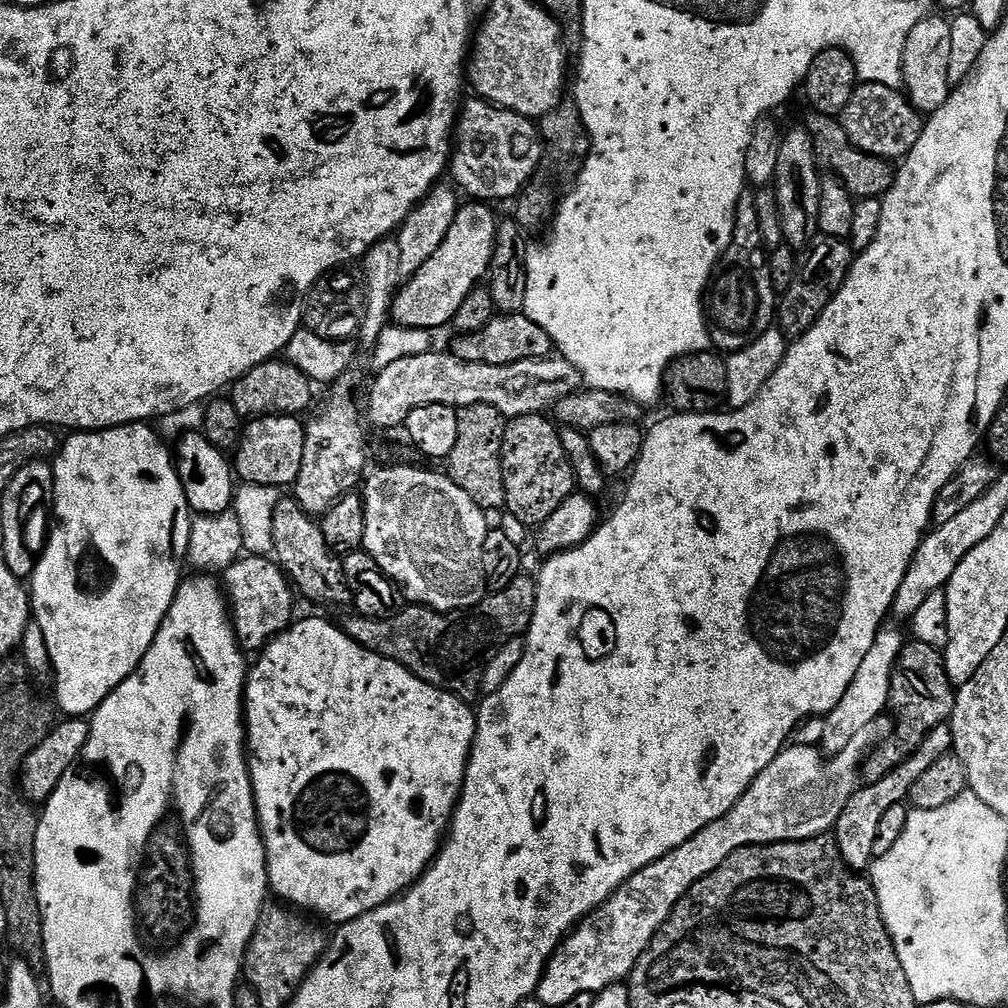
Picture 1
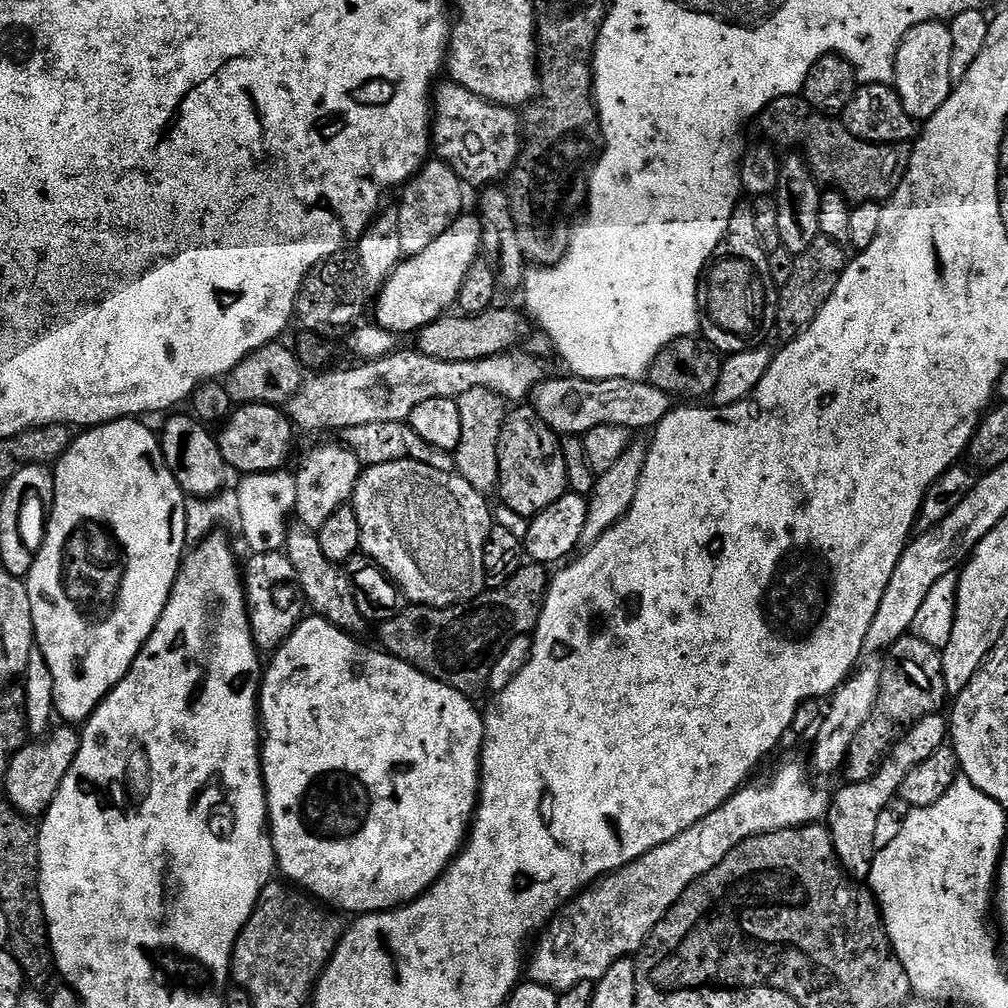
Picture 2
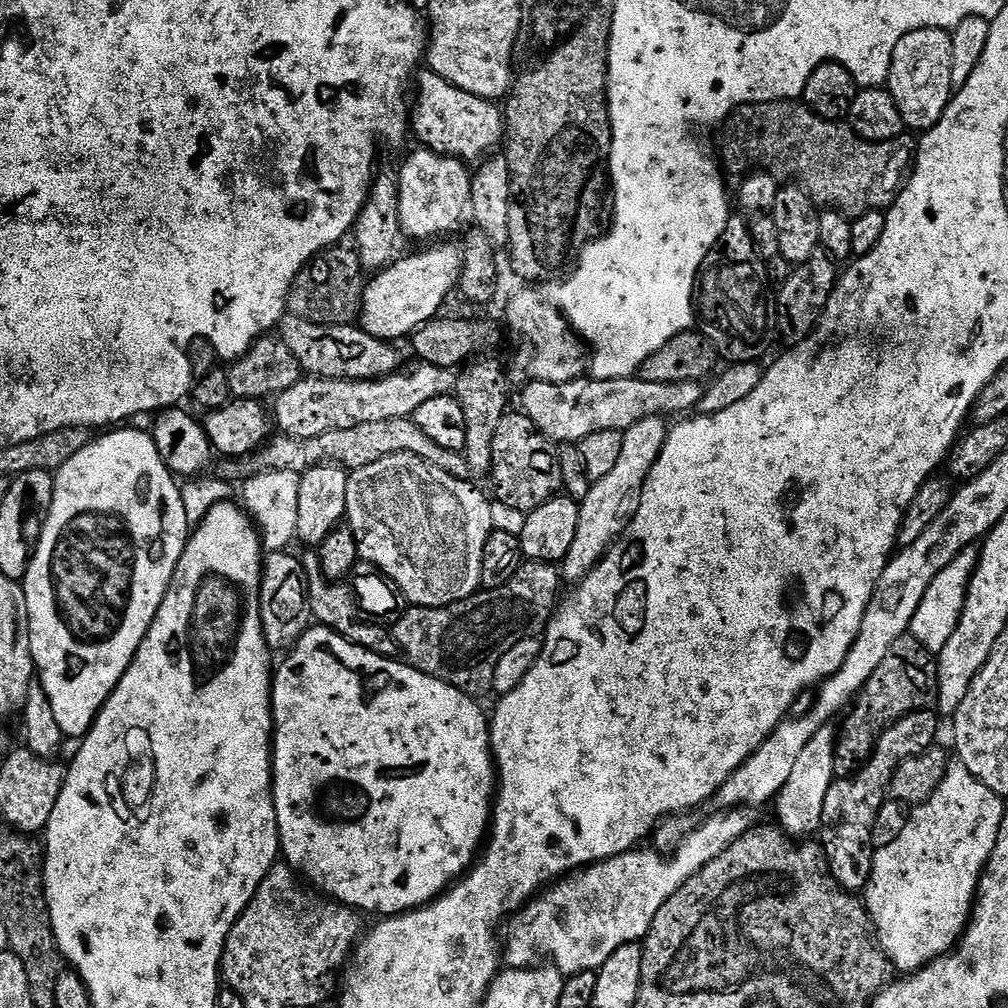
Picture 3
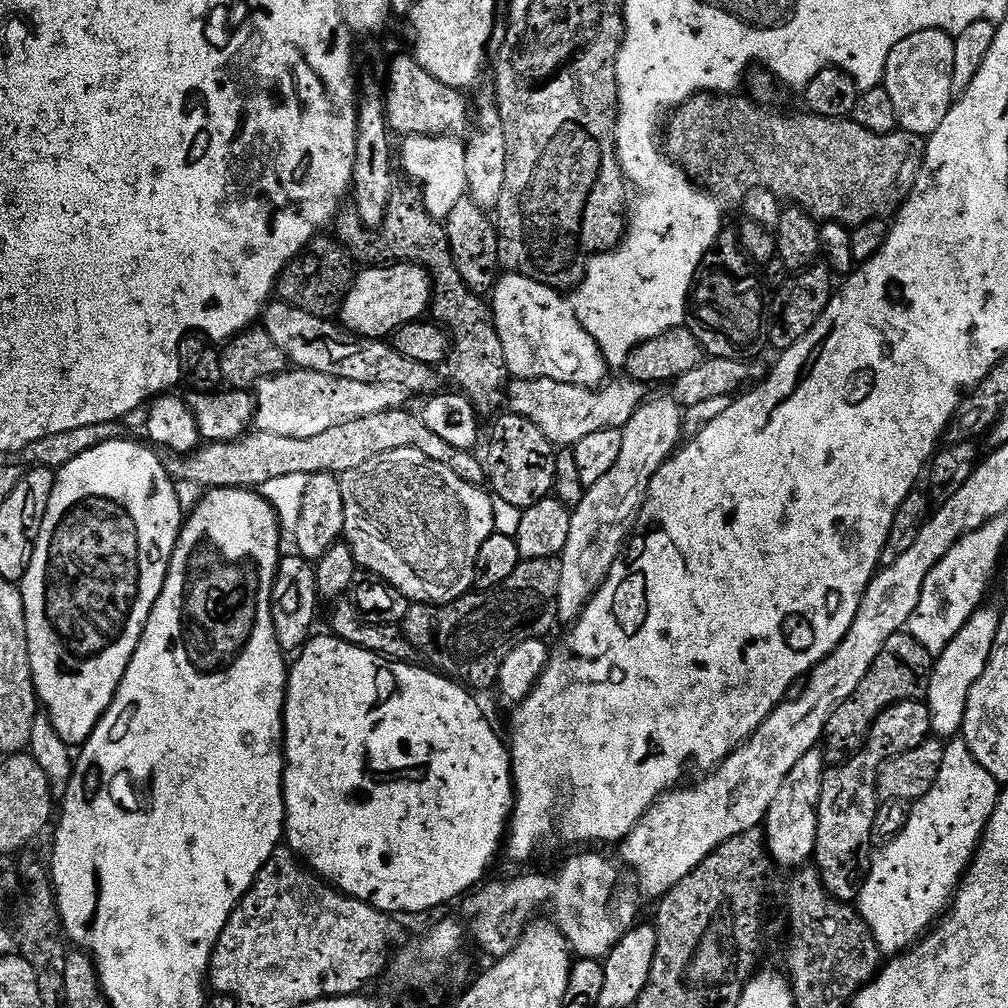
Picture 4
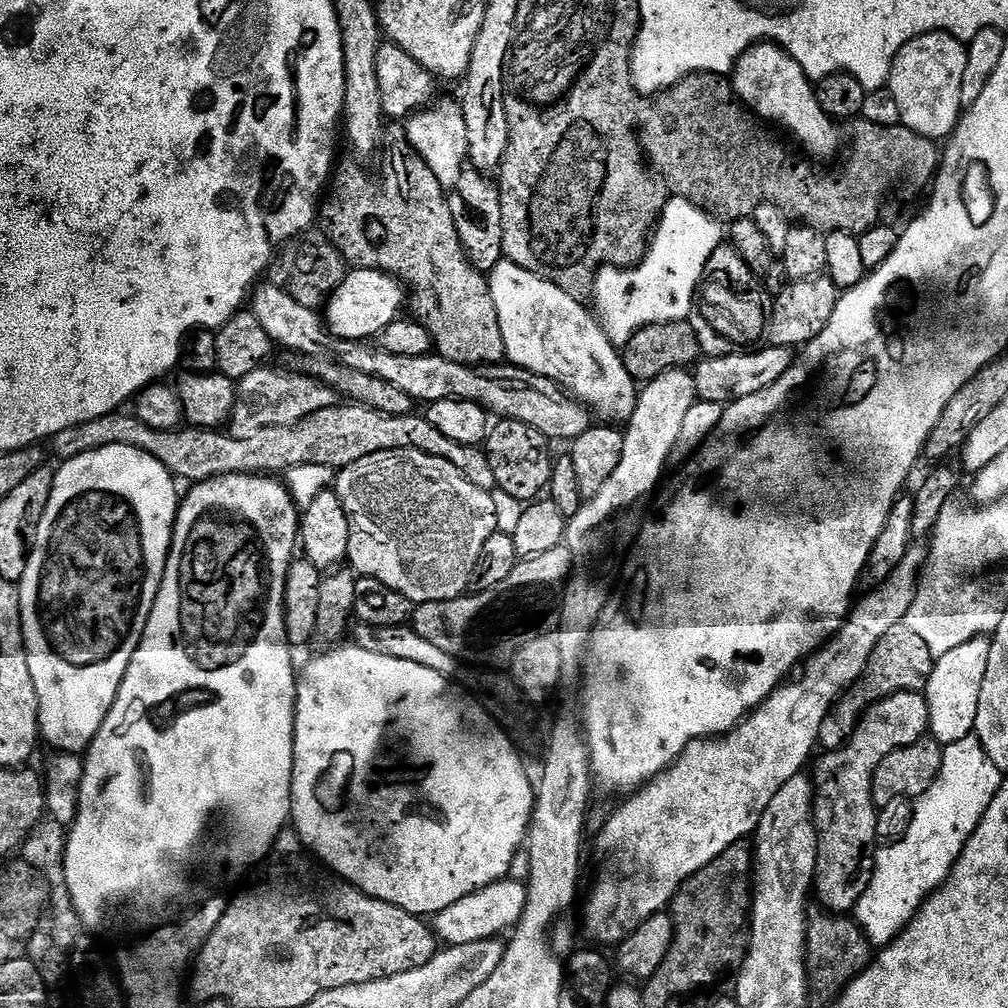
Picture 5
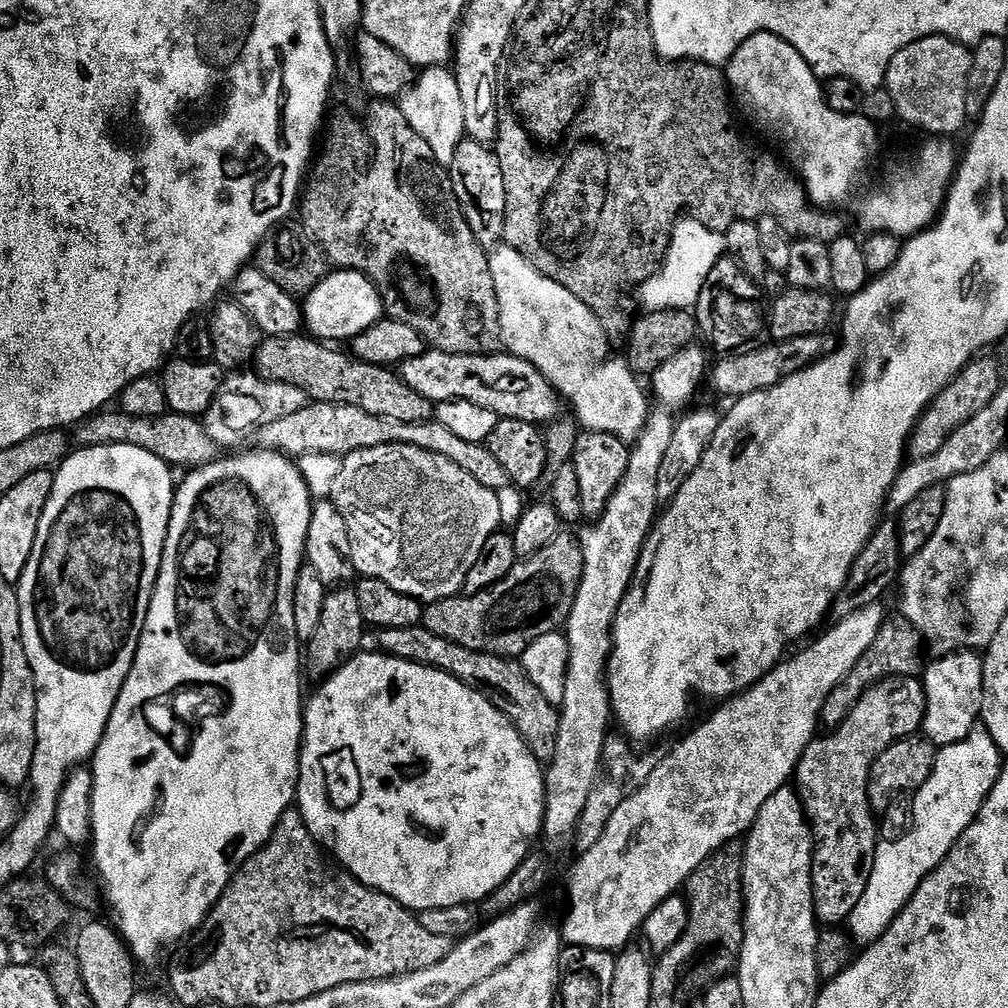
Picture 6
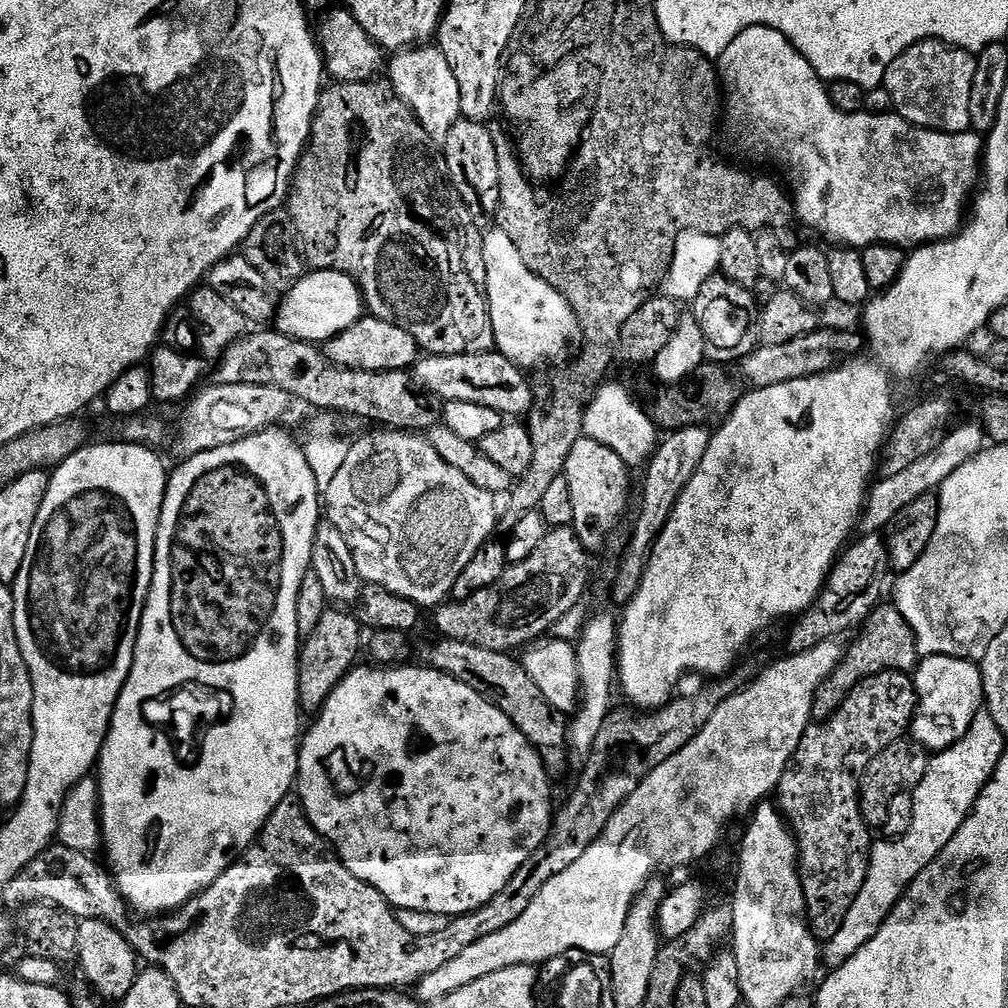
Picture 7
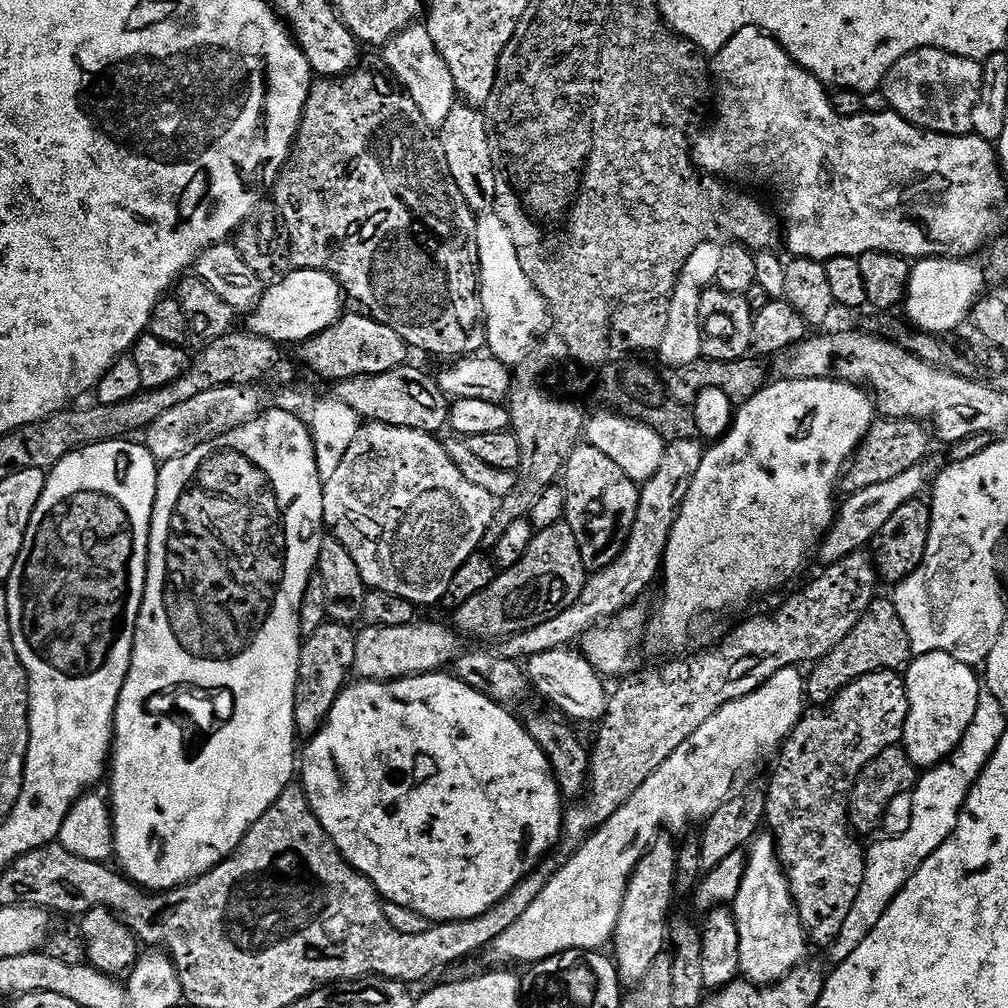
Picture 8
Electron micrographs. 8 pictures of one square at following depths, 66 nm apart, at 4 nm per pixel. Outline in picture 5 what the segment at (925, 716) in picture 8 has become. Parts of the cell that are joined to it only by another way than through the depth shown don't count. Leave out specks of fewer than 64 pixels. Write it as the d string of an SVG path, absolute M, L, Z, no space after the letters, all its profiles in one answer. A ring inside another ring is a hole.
M975 636L970 642L962 642L962 646L943 654L933 663L926 699L928 730L937 743L953 744L975 733L978 694L982 694L982 678L986 678L986 662L990 662L991 645L992 641L988 636Z

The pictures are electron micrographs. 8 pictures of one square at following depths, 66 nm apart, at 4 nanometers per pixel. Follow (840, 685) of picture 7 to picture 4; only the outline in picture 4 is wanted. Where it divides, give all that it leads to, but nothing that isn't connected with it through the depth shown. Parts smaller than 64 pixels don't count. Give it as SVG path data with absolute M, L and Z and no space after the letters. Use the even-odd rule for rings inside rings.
M907 631L895 632L890 642L882 646L882 654L878 654L874 666L870 666L870 674L862 678L862 686L858 686L858 690L854 690L854 694L850 694L850 698L846 698L846 702L839 704L834 714L830 714L824 727L823 747L829 753L832 751L840 756L836 758L847 758L859 752L868 741L877 718L887 708L898 702L924 700L927 697L933 663L934 656L915 637Z

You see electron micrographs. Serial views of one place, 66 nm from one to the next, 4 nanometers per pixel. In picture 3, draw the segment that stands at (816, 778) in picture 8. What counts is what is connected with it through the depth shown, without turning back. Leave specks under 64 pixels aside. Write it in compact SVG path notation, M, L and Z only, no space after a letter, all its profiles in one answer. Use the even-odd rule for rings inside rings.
M911 712L894 722L881 734L880 741L872 752L872 759L850 778L833 780L826 794L818 840L824 846L834 878L850 893L863 893L872 877L874 818L878 818L878 810L882 810L889 795L895 771L904 760L921 756L937 743L936 735L940 732L941 717L933 712Z

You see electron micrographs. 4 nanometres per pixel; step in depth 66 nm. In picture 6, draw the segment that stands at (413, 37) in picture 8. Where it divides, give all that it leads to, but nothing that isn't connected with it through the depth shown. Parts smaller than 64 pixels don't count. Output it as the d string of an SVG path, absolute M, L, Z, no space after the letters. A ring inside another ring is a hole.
M447 67L425 68L415 77L414 83L398 100L399 108L410 126L434 150L434 158L441 166L454 161L455 151L466 140L462 118L462 94L458 94L458 82Z

